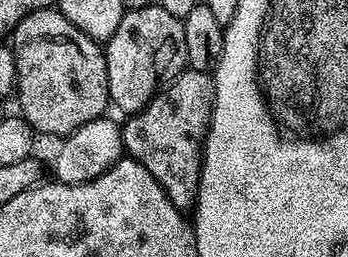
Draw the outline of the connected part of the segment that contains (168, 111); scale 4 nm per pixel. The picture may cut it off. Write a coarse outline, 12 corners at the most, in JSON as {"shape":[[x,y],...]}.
{"shape":[[185,69],[122,126],[181,212],[196,205],[214,78]]}

